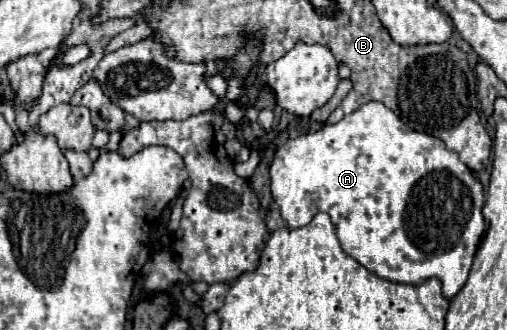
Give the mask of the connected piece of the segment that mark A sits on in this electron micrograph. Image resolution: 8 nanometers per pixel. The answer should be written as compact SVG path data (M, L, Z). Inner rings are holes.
M367 102L337 124L325 124L321 130L293 138L279 148L271 164L271 194L287 226L301 228L311 222L313 214L325 212L337 228L341 248L369 272L403 284L421 284L427 278L437 278L443 286L443 296L449 300L465 286L475 250L485 232L481 214L485 204L483 184L459 160L457 152L445 148L441 138L407 128L381 102Z

